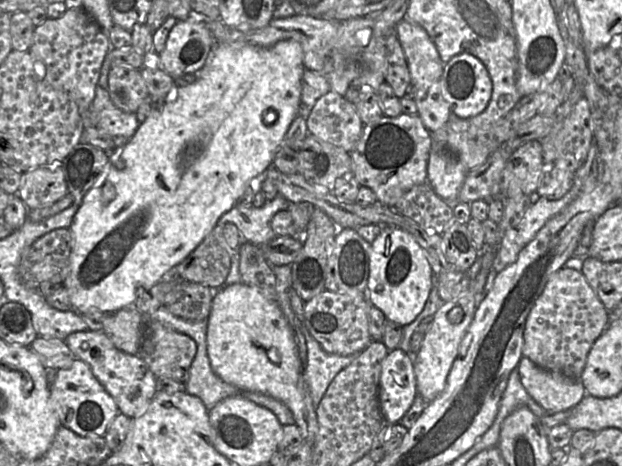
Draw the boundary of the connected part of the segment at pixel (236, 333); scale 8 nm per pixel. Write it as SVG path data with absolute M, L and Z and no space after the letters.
M239 282L215 290L207 320L207 353L213 372L224 382L239 389L262 393L283 402L292 412L304 443L313 447L318 431L316 408L303 381L292 328L278 303L266 297L257 287Z

